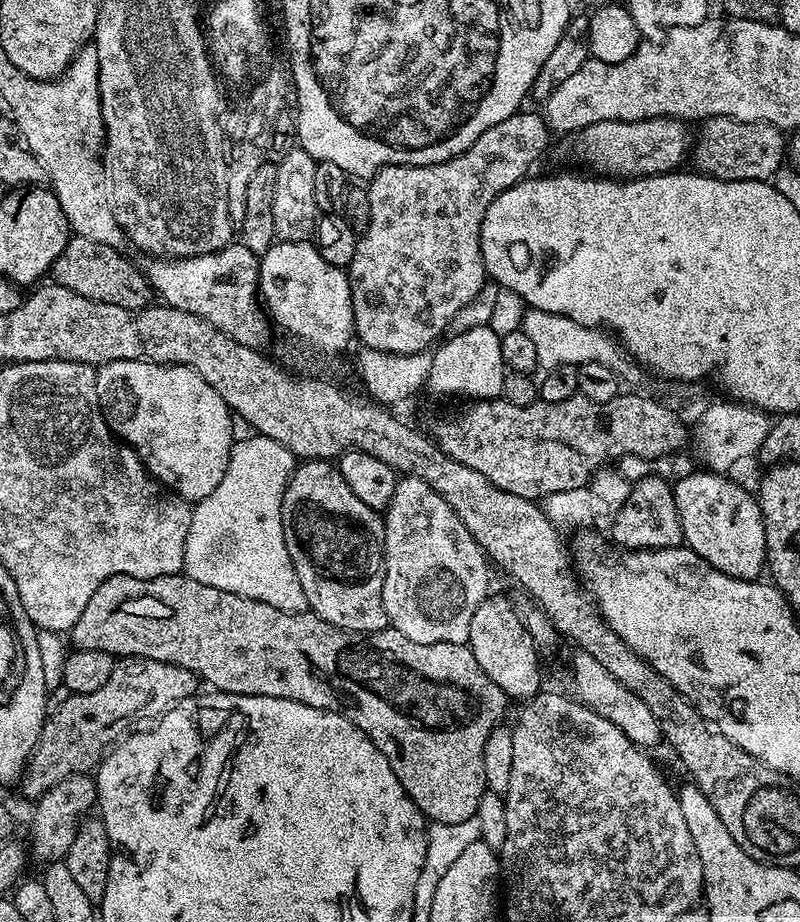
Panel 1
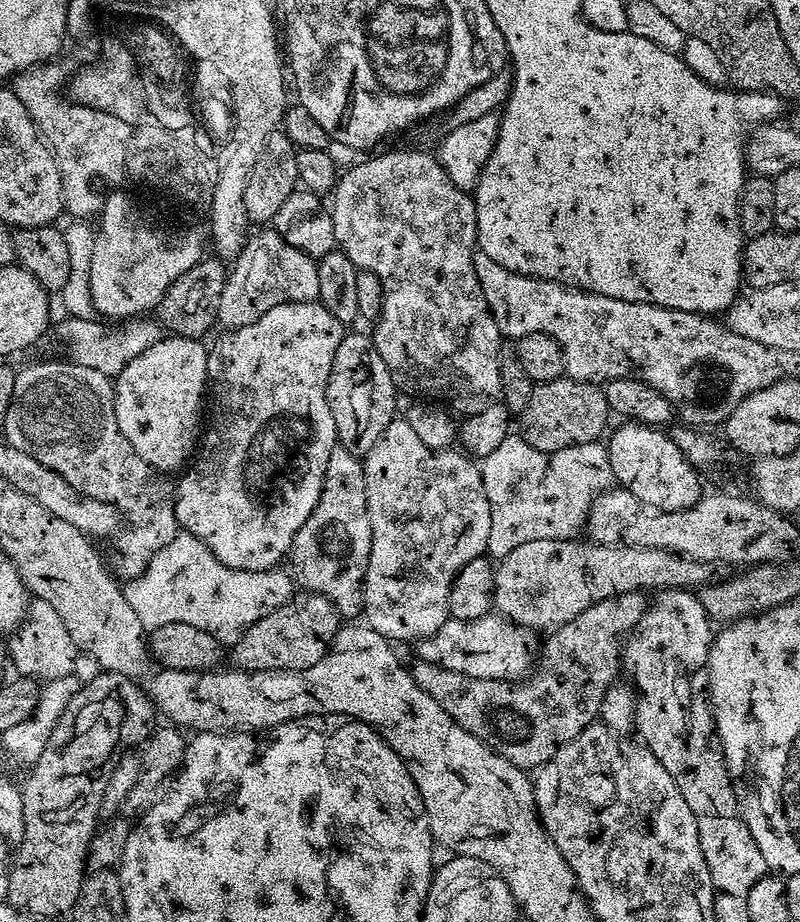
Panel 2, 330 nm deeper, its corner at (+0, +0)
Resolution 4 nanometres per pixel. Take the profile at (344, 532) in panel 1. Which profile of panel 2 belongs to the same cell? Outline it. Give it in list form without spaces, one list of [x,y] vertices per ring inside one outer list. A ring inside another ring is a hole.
[[[336,447],[326,462],[326,474],[318,504],[292,542],[291,575],[303,591],[322,594],[341,617],[359,617],[364,607],[364,575],[370,562],[370,514],[366,506],[366,482],[361,457]]]

